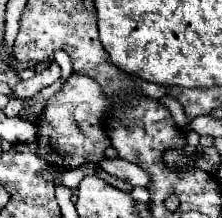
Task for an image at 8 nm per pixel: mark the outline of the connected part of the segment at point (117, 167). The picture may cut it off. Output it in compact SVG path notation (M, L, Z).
M106 158L104 162L100 162L100 168L116 178L130 182L132 186L148 188L148 174L144 174L144 170L140 170L140 166L136 166L132 162L126 162L122 158L114 158L114 160Z

